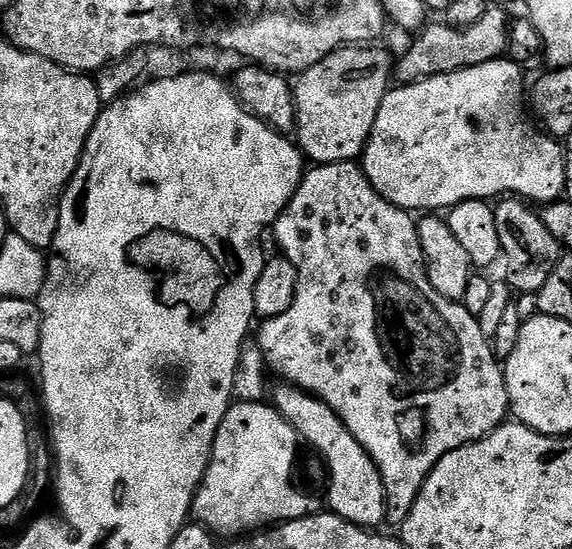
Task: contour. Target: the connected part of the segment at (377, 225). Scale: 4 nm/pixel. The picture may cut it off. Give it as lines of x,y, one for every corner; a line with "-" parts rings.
360,164
317,165
310,173
308,170
302,176
301,185
290,199
289,205
277,218
275,232
277,245
281,248
278,250
293,264
297,272
297,290
295,299
291,307
287,307
287,311
260,322
261,334
256,334
255,340
261,346
268,372
274,378
281,377
277,379
282,382
302,389
309,396
318,397
323,403
327,403
327,407
331,407
331,411
335,411
335,415
347,427
347,431
351,431
353,438
365,448
369,458
376,463
385,488
385,516
388,524
393,524
393,527
400,526
401,522
407,519
423,483
429,478
439,459
443,459
443,455
459,447
470,445
472,441
489,436
510,416
502,362
493,352
490,338
485,336
480,320
474,313
465,308
464,304
448,301
431,287
421,260
421,240
417,234
414,214
392,205
381,197
365,177

